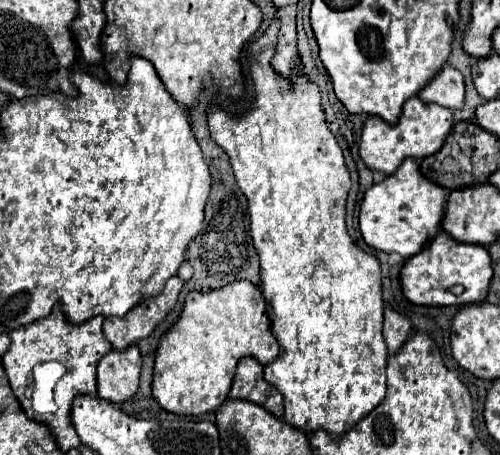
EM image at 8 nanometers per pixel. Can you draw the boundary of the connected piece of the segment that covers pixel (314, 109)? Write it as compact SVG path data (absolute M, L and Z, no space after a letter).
M273 18L273 24L269 26L269 30L265 32L265 36L261 36L259 40L255 40L249 46L249 62L251 62L251 78L255 82L255 102L251 106L251 110L241 116L229 116L225 110L221 108L209 108L209 128L211 128L211 138L227 152L229 162L233 166L235 172L235 180L241 188L241 192L247 196L249 200L249 214L251 214L251 236L253 236L253 244L255 250L259 254L259 262L261 262L261 290L263 296L267 300L269 308L269 320L271 320L271 330L279 340L281 352L277 356L277 360L269 362L265 366L265 380L275 386L285 400L285 422L291 424L293 428L303 430L305 434L313 434L317 430L325 430L327 434L331 434L333 438L343 436L345 432L349 432L349 428L353 428L361 418L365 418L375 406L379 406L385 398L385 368L387 368L387 344L383 340L383 298L381 298L381 272L379 272L379 260L373 254L363 252L361 248L357 248L345 228L345 200L351 188L351 178L349 178L349 170L345 166L343 160L343 152L341 146L337 144L335 136L331 134L331 130L327 128L325 120L323 120L323 108L321 108L321 96L319 96L319 88L317 84L309 82L303 74L299 76L299 80L287 80L283 76L279 76L273 68L271 68L271 58L275 52L275 32L279 30L279 22L277 18Z

